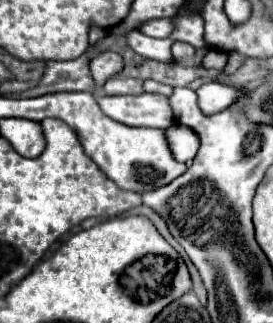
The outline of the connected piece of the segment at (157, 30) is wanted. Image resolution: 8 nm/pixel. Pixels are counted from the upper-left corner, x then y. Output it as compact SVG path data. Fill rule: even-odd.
M156 19L156 21L148 21L146 25L142 25L142 33L150 37L166 37L170 35L170 31L174 31L172 19Z

